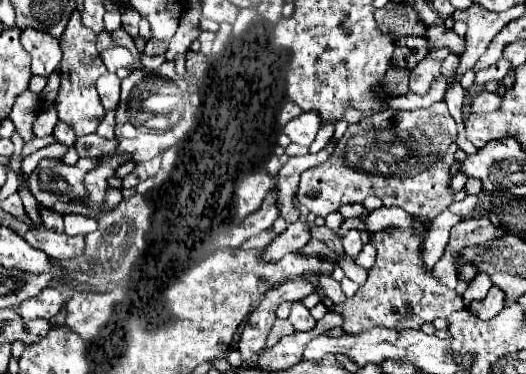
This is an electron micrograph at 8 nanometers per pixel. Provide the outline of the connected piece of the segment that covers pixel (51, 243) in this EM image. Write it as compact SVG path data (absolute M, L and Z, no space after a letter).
M45 226L37 228L37 230L29 230L23 236L33 248L43 250L45 254L57 258L57 260L67 260L67 258L75 258L81 256L85 252L85 236L69 236L65 232L57 234L47 230Z

